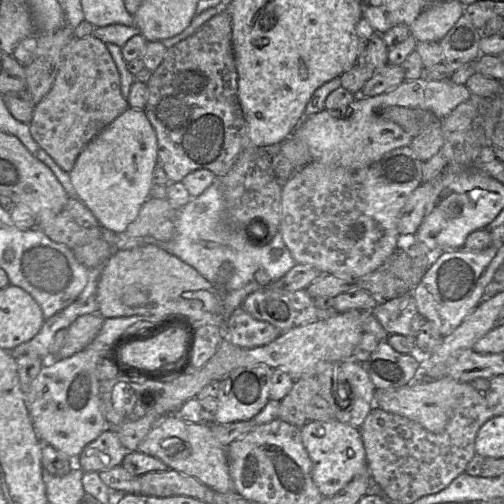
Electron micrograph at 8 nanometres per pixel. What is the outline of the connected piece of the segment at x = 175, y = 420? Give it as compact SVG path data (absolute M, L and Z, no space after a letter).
M176 414L160 417L138 445L138 451L163 461L168 468L192 476L219 493L234 492L229 473L227 447L212 432L208 422L186 422Z

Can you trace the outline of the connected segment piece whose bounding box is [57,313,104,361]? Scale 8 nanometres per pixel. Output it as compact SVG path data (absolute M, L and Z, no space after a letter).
M99 313L84 314L69 327L63 347L57 354L57 361L68 358L85 349L102 328L104 318Z

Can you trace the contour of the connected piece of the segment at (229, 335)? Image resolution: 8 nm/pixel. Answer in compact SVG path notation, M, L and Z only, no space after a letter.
M236 308L225 325L224 337L232 344L253 348L269 344L282 334L272 324L252 317L244 308Z

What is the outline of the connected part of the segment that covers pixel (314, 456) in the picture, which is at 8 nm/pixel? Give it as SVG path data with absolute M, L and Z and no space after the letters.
M335 419L312 421L300 427L302 443L313 463L312 478L323 497L341 491L357 475L368 469L359 428Z

